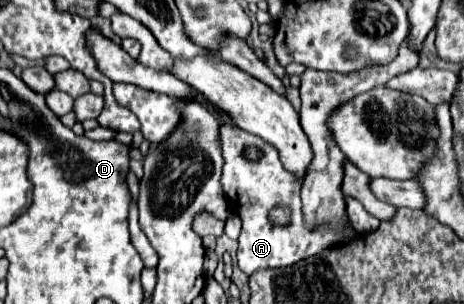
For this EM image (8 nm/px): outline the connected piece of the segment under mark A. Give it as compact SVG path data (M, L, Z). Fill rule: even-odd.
M222 125L220 127L220 141L222 141L222 155L224 155L224 173L222 173L222 187L228 201L234 205L232 209L240 213L242 219L242 233L238 237L238 267L252 275L258 269L274 269L274 267L288 267L306 257L312 257L328 247L334 247L342 241L352 239L356 233L354 229L334 231L334 229L316 229L308 231L302 223L302 205L300 205L300 181L294 179L280 163L278 151L262 141L256 135L250 135L238 127ZM246 147L256 147L262 153L262 159L250 161L244 157ZM274 207L288 207L290 221L286 225L276 225L270 219L270 211Z

